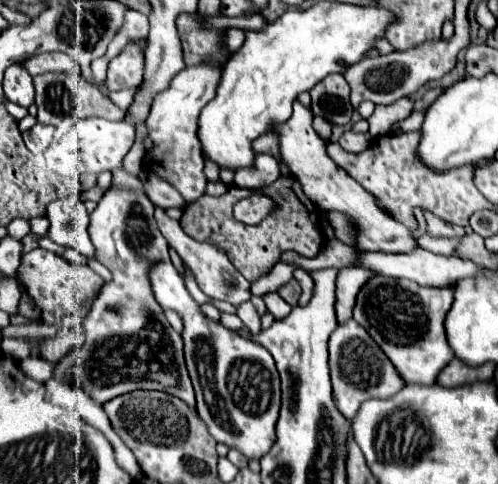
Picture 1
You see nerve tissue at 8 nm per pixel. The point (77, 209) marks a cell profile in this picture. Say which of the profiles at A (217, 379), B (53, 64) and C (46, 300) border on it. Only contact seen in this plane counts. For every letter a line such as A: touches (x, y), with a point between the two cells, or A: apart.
A: apart
B: apart
C: touches (96, 273)

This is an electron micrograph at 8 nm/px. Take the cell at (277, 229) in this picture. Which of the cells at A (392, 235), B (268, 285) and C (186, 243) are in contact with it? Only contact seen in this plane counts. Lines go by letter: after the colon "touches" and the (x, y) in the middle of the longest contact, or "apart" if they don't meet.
A: touches (305, 193)
B: touches (261, 276)
C: touches (192, 238)

